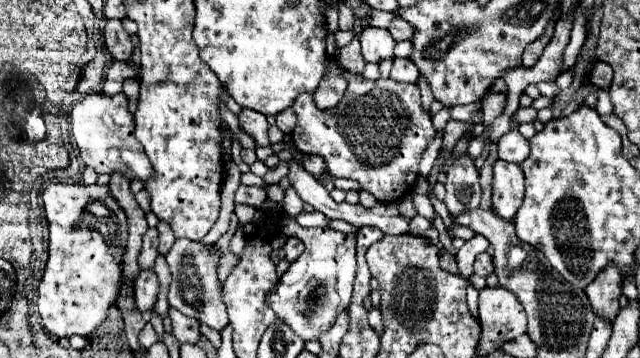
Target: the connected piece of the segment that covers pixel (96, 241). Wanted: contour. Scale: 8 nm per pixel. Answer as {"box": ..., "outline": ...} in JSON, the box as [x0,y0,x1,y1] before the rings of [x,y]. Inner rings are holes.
{"box":[38,183,126,337],"outline":[[[50,183],[44,193],[42,193],[42,199],[44,199],[44,211],[46,211],[46,217],[48,217],[48,223],[50,223],[50,257],[48,257],[48,263],[46,263],[46,271],[44,271],[44,277],[40,281],[40,287],[38,287],[38,311],[42,315],[42,321],[46,325],[46,329],[56,335],[56,337],[72,337],[72,335],[90,335],[92,331],[96,331],[96,327],[106,319],[108,315],[108,309],[110,305],[116,301],[118,297],[118,289],[120,289],[120,275],[122,275],[122,255],[124,255],[124,245],[118,245],[118,243],[124,243],[126,239],[126,215],[122,213],[120,205],[114,201],[114,197],[110,195],[110,189],[108,187],[98,187],[98,185],[70,185],[70,183]],[[84,219],[104,219],[104,225],[100,225],[98,229],[90,229],[90,227],[84,227]],[[118,237],[124,237],[122,241],[116,241]]]}

